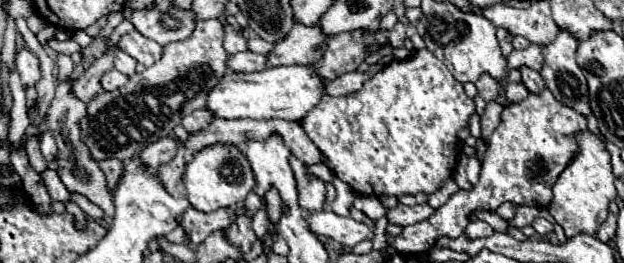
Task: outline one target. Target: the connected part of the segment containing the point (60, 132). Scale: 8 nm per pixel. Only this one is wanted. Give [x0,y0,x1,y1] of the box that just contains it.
[42,79,114,217]

